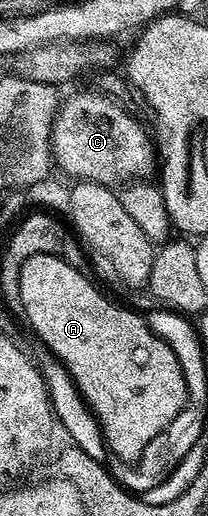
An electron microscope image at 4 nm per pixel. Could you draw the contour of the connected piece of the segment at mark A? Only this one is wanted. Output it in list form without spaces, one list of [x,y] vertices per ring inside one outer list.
[[[57,252],[32,255],[20,267],[18,305],[34,333],[51,349],[49,351],[70,373],[75,387],[102,429],[107,450],[117,460],[137,462],[138,457],[180,415],[186,402],[184,371],[168,343],[164,343],[150,329],[145,316],[133,313],[114,301],[109,301],[80,270],[69,265]]]

